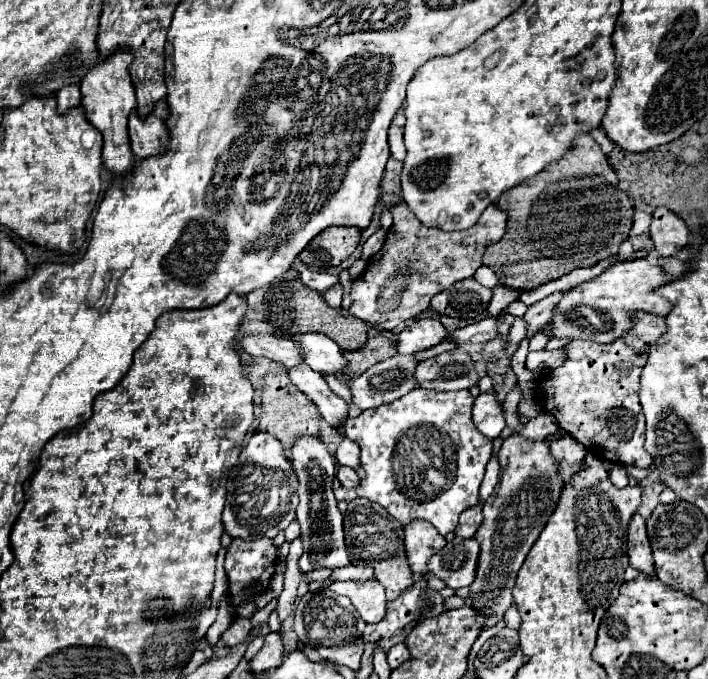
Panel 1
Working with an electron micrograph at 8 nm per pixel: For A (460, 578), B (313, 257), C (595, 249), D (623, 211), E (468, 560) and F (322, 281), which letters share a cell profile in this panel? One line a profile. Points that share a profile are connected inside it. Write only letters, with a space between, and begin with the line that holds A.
A E
B
C D
F

